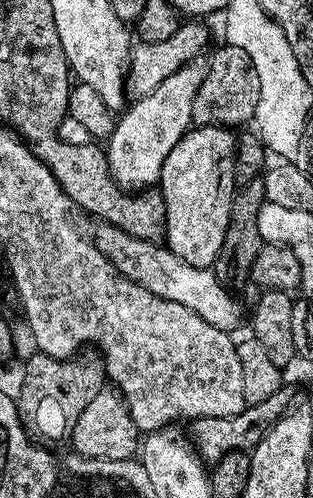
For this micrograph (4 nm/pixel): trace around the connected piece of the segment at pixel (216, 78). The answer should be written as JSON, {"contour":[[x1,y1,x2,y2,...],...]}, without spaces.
{"contour":[[227,43,221,49,211,50,212,58,207,58,206,79,202,79,202,87,198,87,198,95,194,95,192,120,197,126,222,125,237,127,253,120,260,98,258,71,254,71,254,63,242,47,234,47]]}

